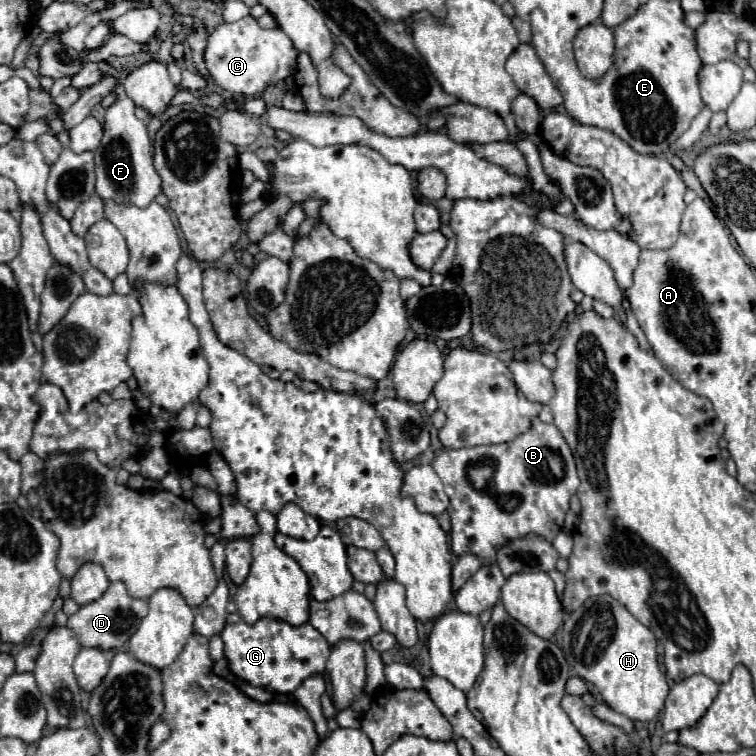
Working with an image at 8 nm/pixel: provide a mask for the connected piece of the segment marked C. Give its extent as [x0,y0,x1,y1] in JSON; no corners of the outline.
[204,17,298,97]

